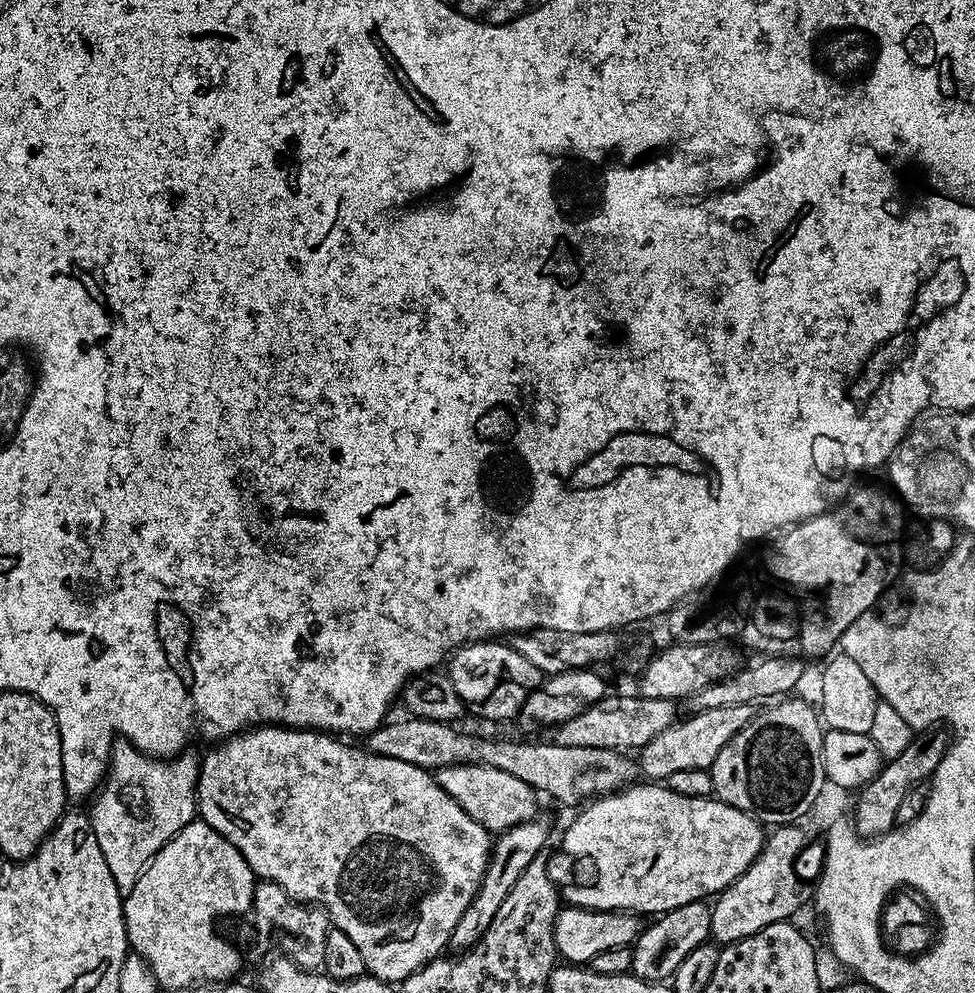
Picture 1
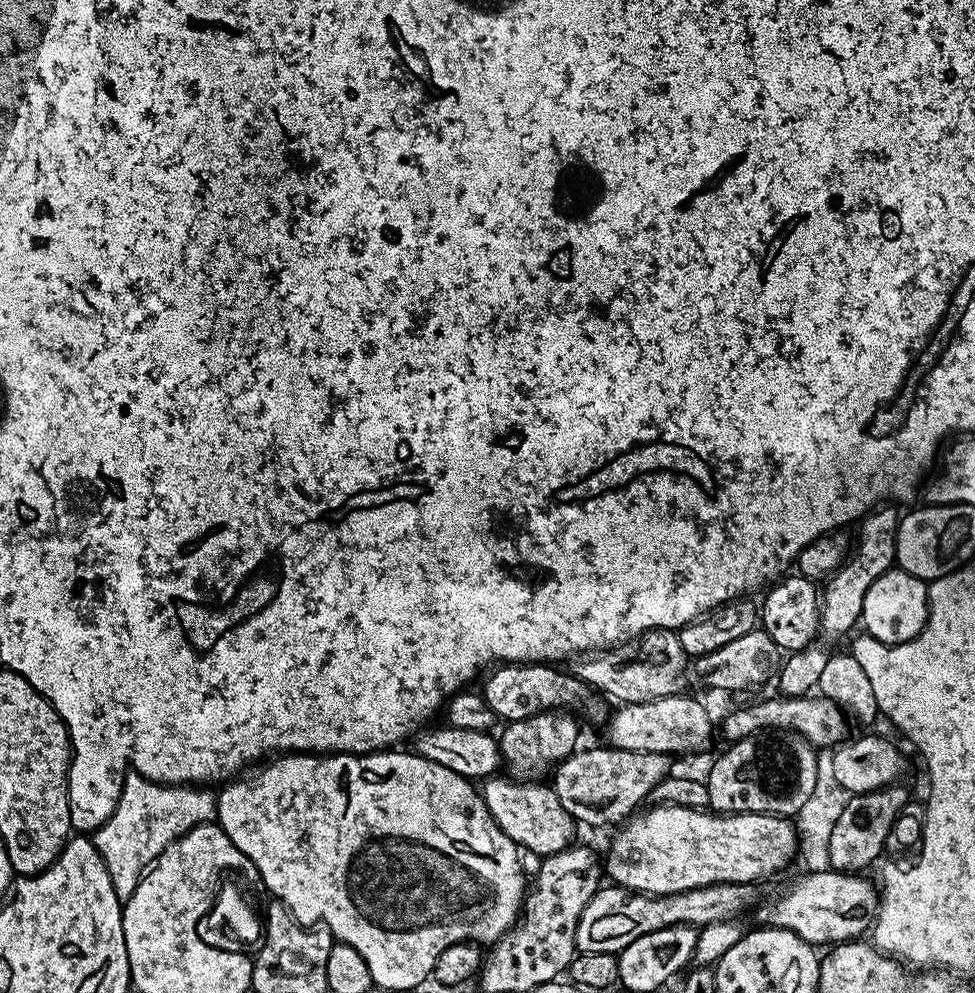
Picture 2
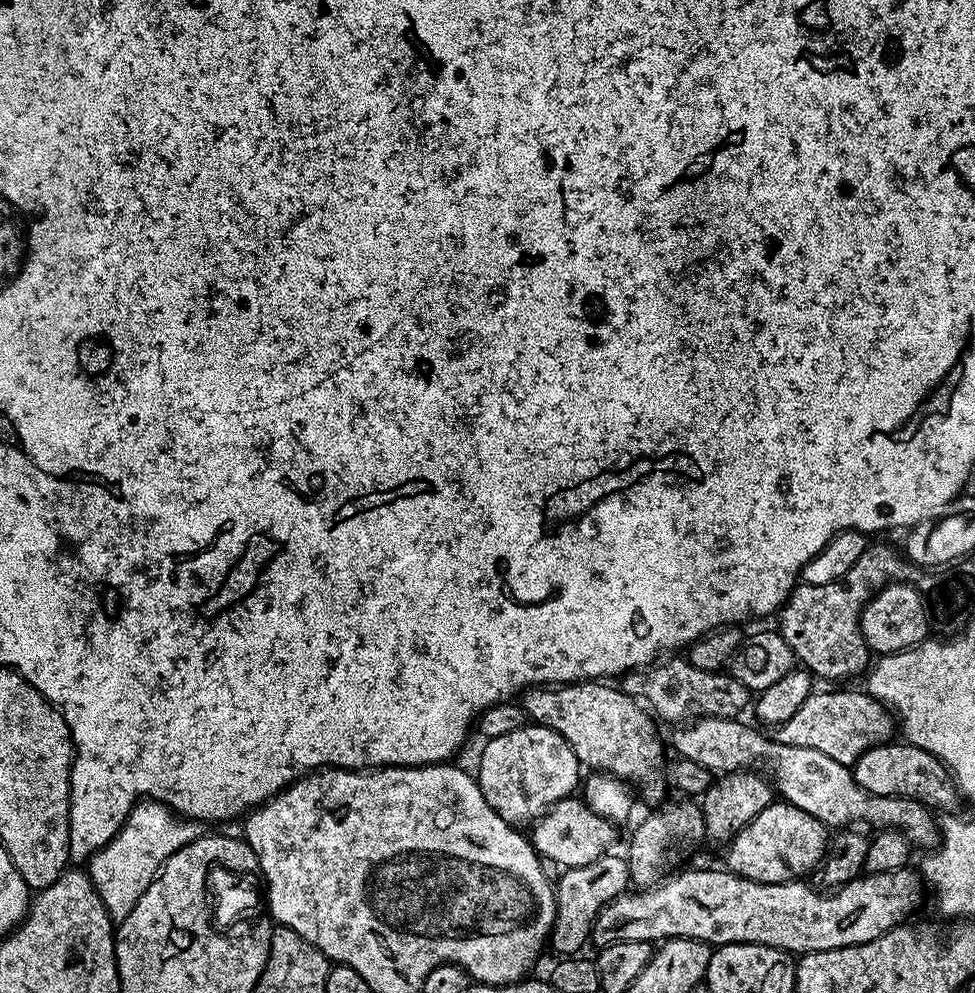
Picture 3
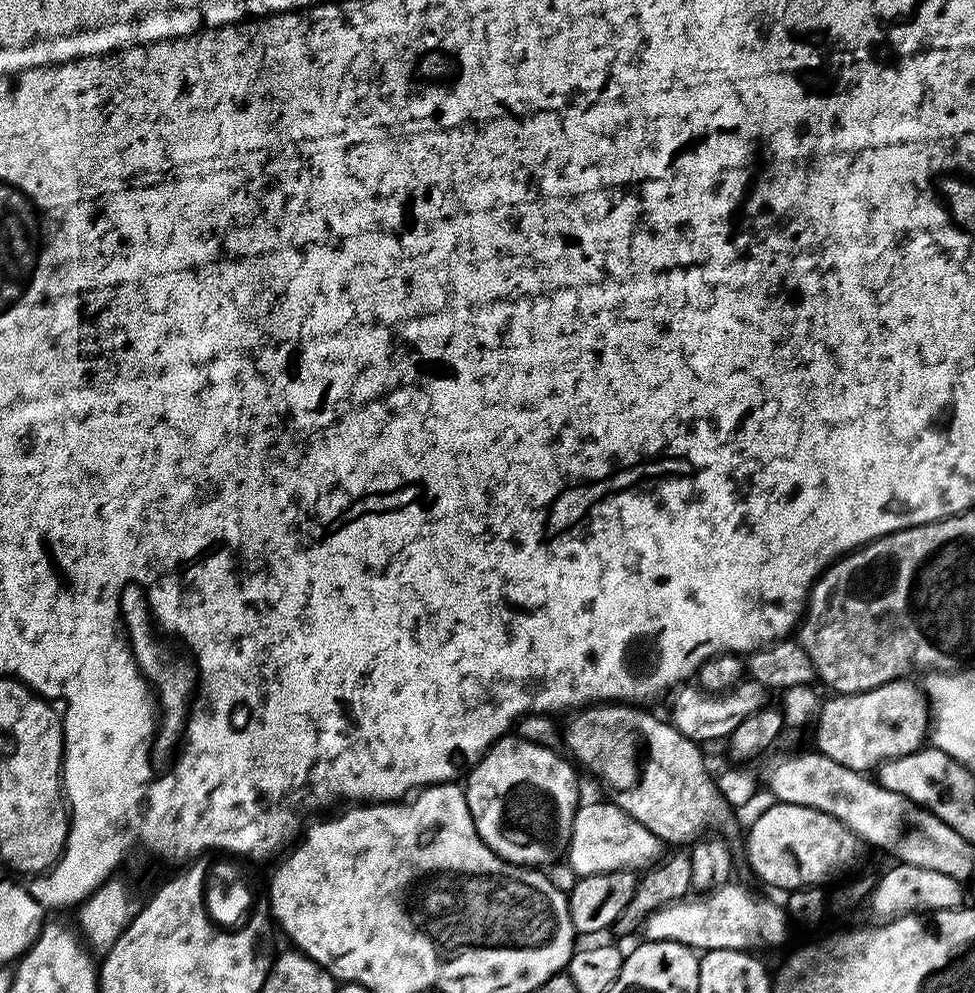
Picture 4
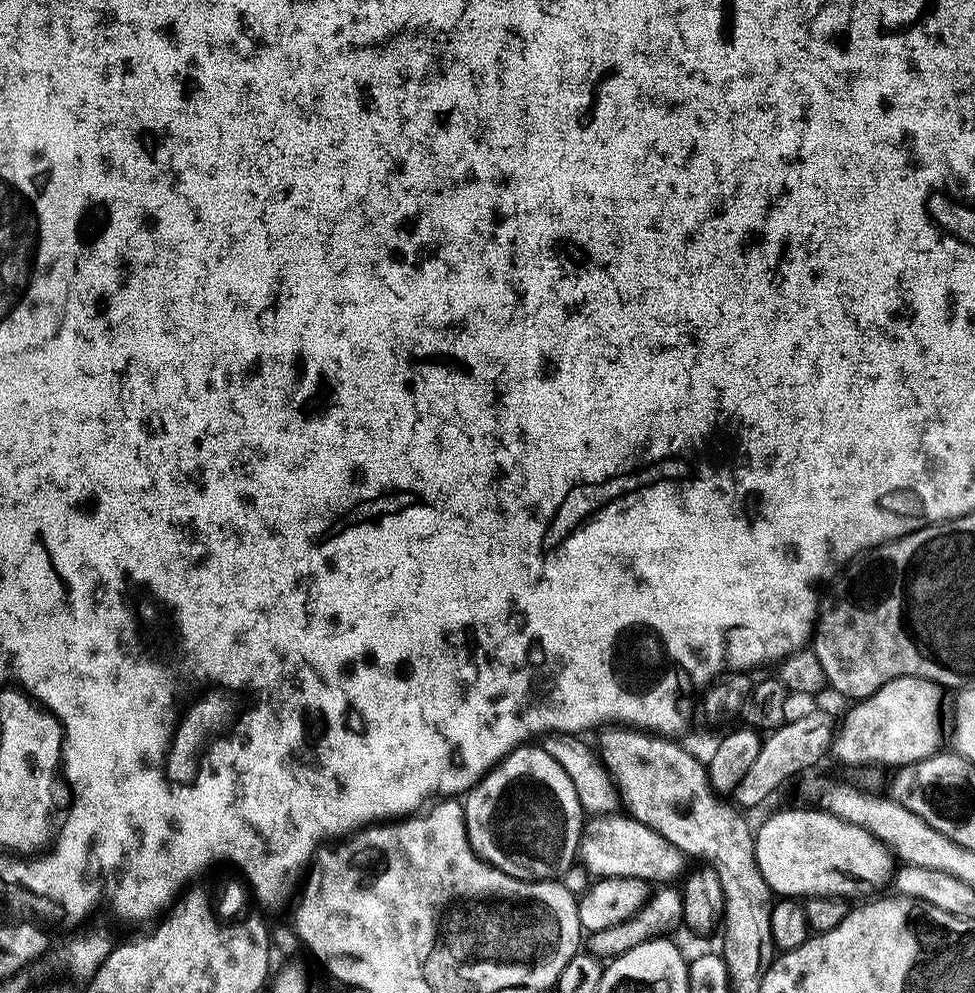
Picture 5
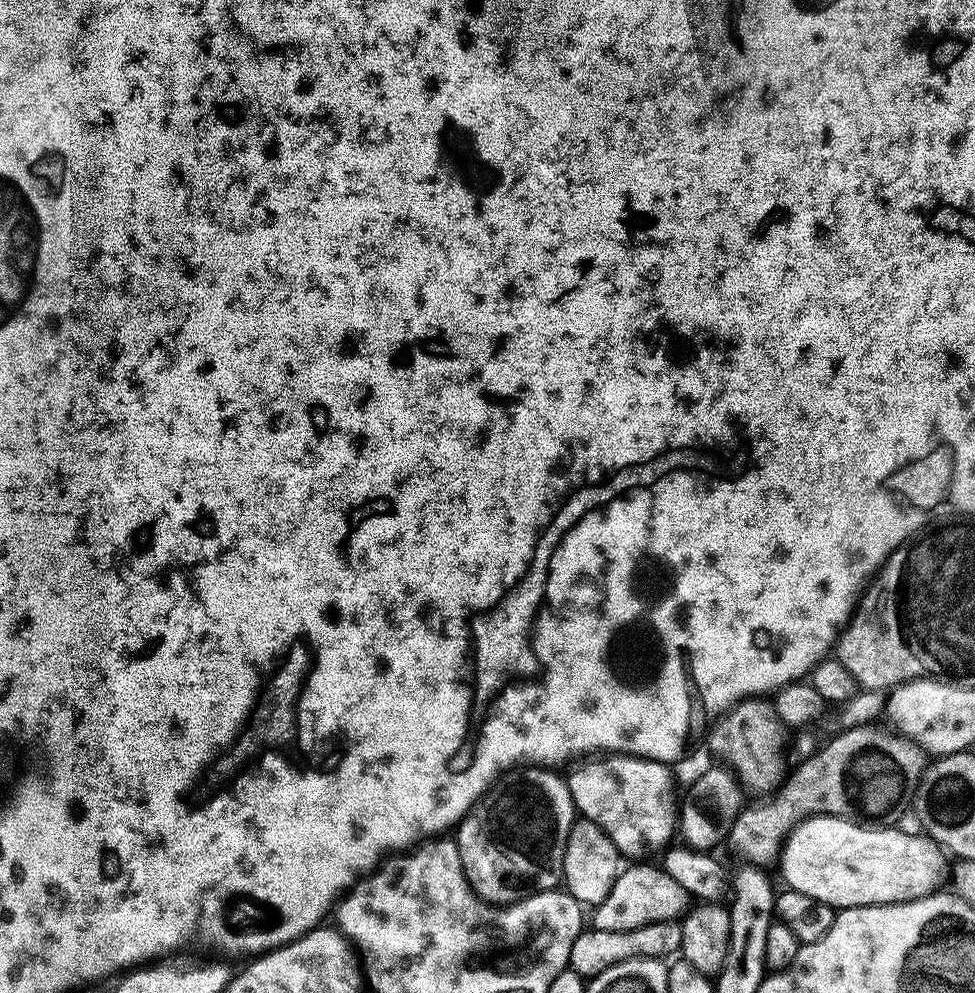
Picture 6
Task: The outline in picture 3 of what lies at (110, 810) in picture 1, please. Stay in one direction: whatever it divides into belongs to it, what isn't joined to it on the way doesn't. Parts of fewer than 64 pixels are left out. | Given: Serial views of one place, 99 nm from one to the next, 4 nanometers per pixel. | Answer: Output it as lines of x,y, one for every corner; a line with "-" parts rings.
137,801
119,833
99,852
93,853
88,862
92,885
113,923
119,924
129,916
171,854
205,832
203,821
182,817
156,801

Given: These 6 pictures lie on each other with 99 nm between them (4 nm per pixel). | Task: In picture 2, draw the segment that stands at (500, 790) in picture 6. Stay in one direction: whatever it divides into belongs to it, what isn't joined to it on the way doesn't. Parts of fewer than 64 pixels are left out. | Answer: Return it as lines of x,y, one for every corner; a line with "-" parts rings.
564,710
539,712
530,718
511,721
504,733
498,736
503,767
508,767
507,775
521,782
536,782
553,771
555,765
577,751
576,739
580,728
575,715

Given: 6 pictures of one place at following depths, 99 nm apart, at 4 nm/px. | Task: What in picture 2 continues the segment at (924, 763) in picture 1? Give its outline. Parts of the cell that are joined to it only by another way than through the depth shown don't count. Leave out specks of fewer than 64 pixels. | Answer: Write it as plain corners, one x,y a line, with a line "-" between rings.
903,783
890,784
886,788
879,788
873,792
862,792
852,794
849,804
846,806
838,820
834,823
834,830
831,831
829,844
829,869
849,874
861,873
871,866
884,848
889,847
888,835
890,826
905,811
908,800
908,792
903,788

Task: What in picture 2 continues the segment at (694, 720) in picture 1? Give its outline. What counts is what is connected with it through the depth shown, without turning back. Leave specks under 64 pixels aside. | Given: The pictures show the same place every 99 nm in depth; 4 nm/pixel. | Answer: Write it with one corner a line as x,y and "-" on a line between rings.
820,694
779,699
760,700
757,704
748,704
745,708
734,709
724,720
725,741
735,742
747,736
757,736
759,732
765,730
779,730
796,732
802,738
809,740
813,748
828,750
839,745
849,735
847,734
849,717
845,710
834,701
825,699

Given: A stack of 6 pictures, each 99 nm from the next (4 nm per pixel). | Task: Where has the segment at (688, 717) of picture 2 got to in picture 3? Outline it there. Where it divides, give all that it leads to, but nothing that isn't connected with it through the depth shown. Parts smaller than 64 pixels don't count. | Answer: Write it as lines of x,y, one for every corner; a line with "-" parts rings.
705,716
677,727
680,729
672,736
675,755
696,762
713,774
755,770
771,781
775,791
779,795
781,792
787,803
833,829
860,826
860,823
873,824
876,830
896,829
913,846
920,847
921,844
924,850
937,843
937,821
936,824
932,821
933,813
919,800
906,800
903,796
872,796
856,784
849,765
834,762
834,758
821,754
819,750
777,744
771,735
763,736
759,727
751,728
742,721
740,718
726,720

